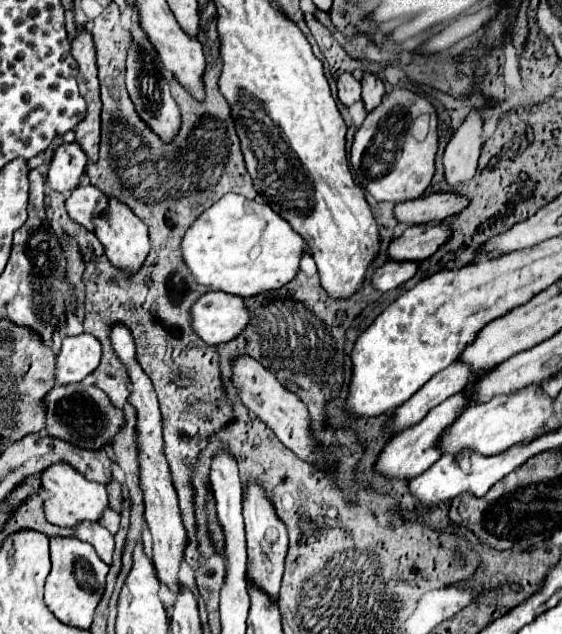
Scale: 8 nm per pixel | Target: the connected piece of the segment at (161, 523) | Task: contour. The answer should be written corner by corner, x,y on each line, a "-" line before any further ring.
114,323
110,329
110,341
116,357
126,365
130,377
130,405
136,409
136,445
138,445
138,463
140,463
140,487
144,491
144,507
146,507
146,521
152,533
152,559
158,573
158,579
166,583
172,591
180,589
178,569
184,557
186,547
186,529
180,519
178,497
172,487
170,469
162,451
162,417
158,409
158,399
152,387
150,377
144,373
136,359
136,345
130,329
124,323

